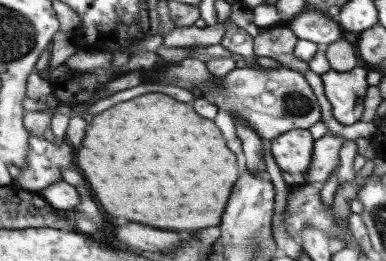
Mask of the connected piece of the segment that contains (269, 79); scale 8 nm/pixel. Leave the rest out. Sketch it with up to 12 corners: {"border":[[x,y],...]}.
{"border":[[190,57],[161,70],[261,140],[320,122],[310,85],[286,67],[210,80]]}

